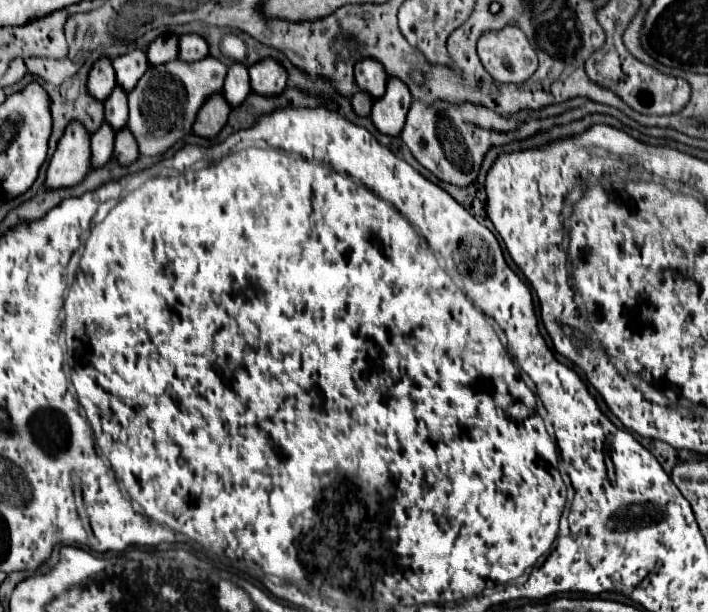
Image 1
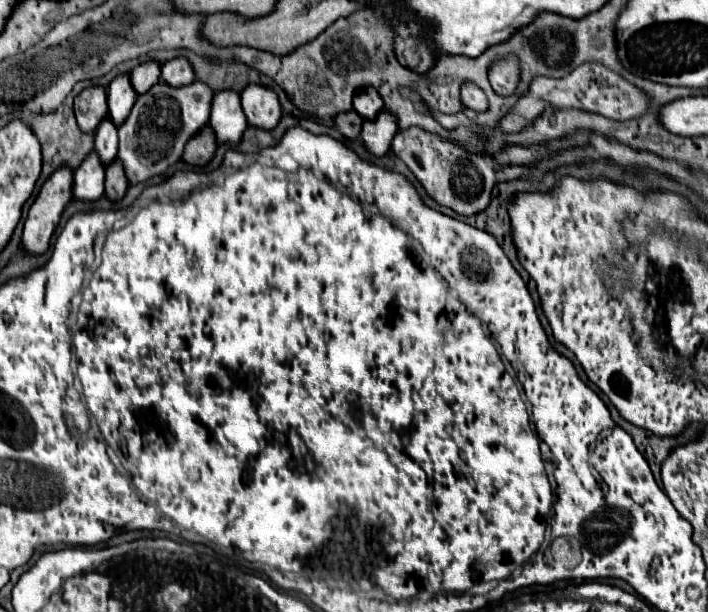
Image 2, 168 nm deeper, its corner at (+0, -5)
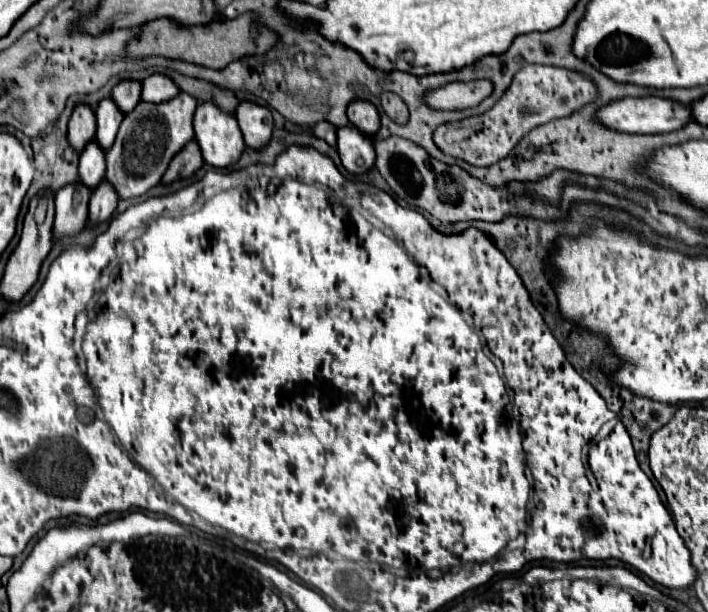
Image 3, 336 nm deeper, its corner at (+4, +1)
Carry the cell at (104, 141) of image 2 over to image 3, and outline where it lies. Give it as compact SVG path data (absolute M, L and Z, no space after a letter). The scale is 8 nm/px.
M89 142L79 156L79 182L89 190L95 190L105 174L105 154L99 152L95 142Z

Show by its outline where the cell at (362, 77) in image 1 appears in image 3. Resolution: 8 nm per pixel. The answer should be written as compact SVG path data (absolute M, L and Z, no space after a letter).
M351 102L347 108L347 116L349 122L365 136L373 138L379 132L379 112L371 102Z

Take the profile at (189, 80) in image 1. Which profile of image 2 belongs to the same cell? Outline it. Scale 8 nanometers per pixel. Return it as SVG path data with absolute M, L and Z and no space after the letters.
M195 80L187 86L169 86L165 82L157 82L137 98L131 114L119 126L117 158L121 158L125 164L129 184L163 174L181 158L187 140L209 122L213 94L215 92L205 82Z

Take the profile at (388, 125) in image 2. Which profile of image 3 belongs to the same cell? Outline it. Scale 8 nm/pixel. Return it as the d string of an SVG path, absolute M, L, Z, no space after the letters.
M355 126L337 128L337 152L349 174L363 174L375 162L373 140L361 138Z

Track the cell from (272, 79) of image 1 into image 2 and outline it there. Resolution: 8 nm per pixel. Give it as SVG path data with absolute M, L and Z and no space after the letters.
M249 84L241 92L241 106L249 124L261 124L261 128L273 128L281 118L281 104L273 88L263 84Z

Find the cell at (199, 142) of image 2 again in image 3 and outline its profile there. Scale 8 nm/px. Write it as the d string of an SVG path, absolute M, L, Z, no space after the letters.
M191 140L189 146L185 146L185 150L181 150L181 154L177 154L177 158L173 158L167 172L161 178L161 184L171 184L177 178L189 178L201 166L203 166L203 158L199 154L199 146L197 146L197 142Z

